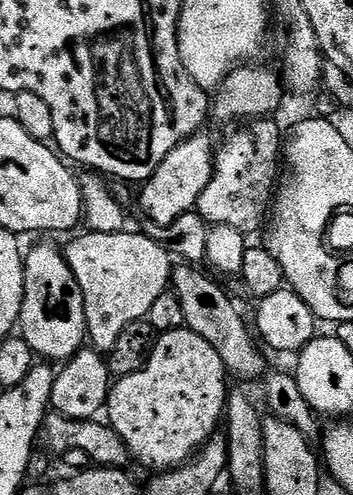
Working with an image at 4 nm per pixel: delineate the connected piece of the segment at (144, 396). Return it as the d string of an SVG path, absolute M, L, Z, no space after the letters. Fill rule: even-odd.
M188 327L173 332L165 332L157 339L150 358L142 370L129 376L119 377L111 385L106 405L106 420L113 430L126 442L131 459L144 460L152 470L171 470L188 463L197 451L204 447L221 427L225 415L225 404L228 402L230 385L228 386L226 371L222 358L210 342L200 337Z

